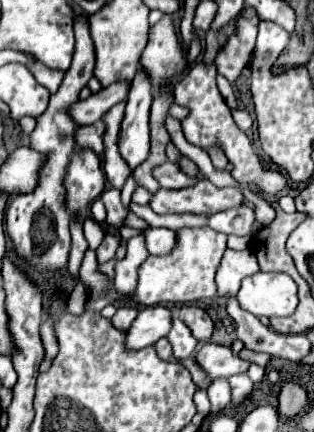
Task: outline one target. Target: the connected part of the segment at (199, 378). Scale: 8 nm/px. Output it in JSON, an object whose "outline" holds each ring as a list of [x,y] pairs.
{"outline":[[[189,358],[189,364],[186,364],[187,369],[191,373],[193,382],[199,389],[207,389],[209,387],[209,383],[211,383],[211,379],[201,371],[201,368],[197,363],[195,363],[194,358]]]}

